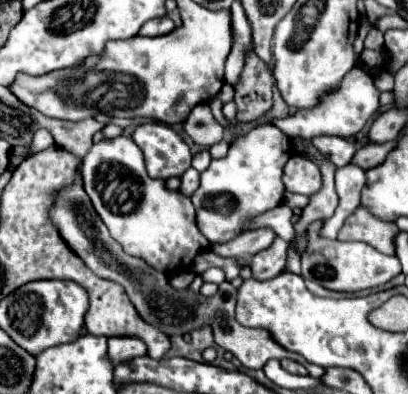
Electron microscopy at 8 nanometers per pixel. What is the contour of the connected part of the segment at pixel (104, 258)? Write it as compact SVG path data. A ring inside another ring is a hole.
M80 170L76 172L74 186L66 186L66 190L58 190L58 198L54 198L54 206L50 206L50 222L54 222L54 226L58 226L64 242L70 246L70 250L74 250L74 254L78 254L86 262L86 266L94 274L98 274L100 278L118 282L126 290L128 298L132 300L132 304L136 306L140 316L146 322L150 322L152 326L166 332L168 336L188 334L190 330L194 330L202 324L210 324L212 332L214 332L214 342L220 348L232 352L246 368L258 370L272 358L276 358L276 360L288 358L288 360L300 362L312 378L322 378L322 372L326 372L324 368L306 362L300 354L288 352L286 348L278 346L266 330L250 330L250 328L240 326L234 318L238 288L234 288L230 282L224 280L220 284L220 290L216 296L204 298L200 294L192 294L190 290L174 290L168 284L166 274L150 268L144 260L124 254L120 244L110 236L106 224L98 218L88 194L82 190L82 172ZM96 254L98 254L98 260L96 260Z

